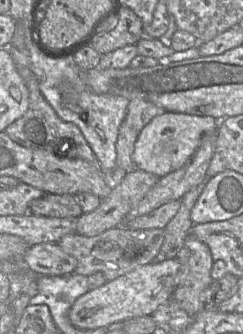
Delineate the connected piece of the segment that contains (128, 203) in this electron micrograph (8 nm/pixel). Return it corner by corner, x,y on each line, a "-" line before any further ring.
139,169
126,172
123,180
102,199
96,209
76,218
75,233
94,236
120,226
159,179

